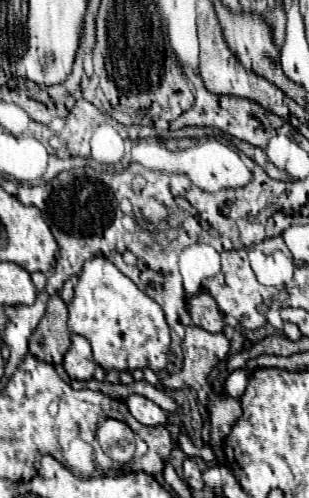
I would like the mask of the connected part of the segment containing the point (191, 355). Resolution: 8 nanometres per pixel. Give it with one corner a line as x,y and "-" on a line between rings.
187,326
187,334
185,334
185,340
183,340
183,352
185,352
185,362
183,362
183,378
181,378
181,372
177,374
169,374
169,376
163,376
163,386
165,388
171,388
171,390
179,390
179,388
193,388
199,398
205,398
211,388
207,384
207,374
213,370
213,366
217,366
223,358
227,358
229,354
229,340
219,332
219,334
211,334
199,326

